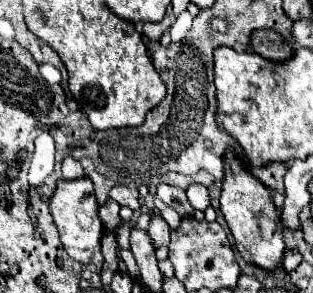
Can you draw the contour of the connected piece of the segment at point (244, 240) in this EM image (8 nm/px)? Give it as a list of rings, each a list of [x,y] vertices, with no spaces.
[[[227,149],[223,159],[225,159],[225,177],[223,177],[223,191],[221,191],[221,213],[225,215],[227,227],[235,239],[235,247],[245,261],[271,271],[277,267],[277,263],[281,263],[285,251],[283,225],[279,221],[271,193],[259,179],[255,179],[243,167],[241,159],[231,149]]]

